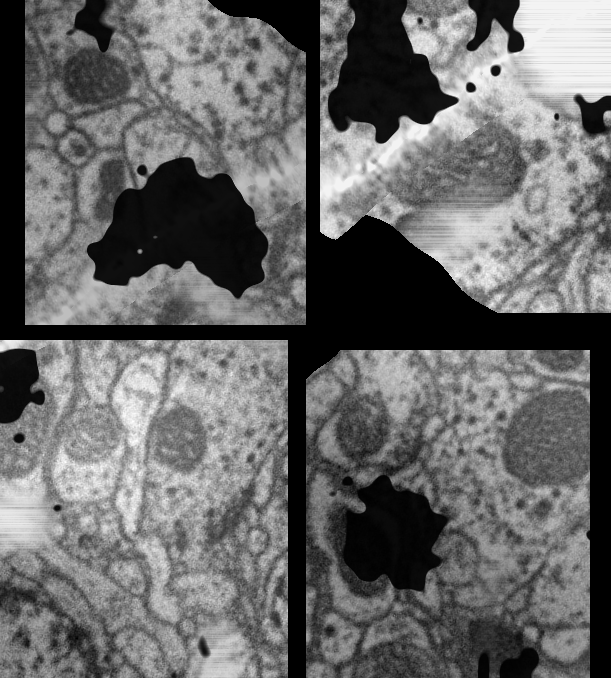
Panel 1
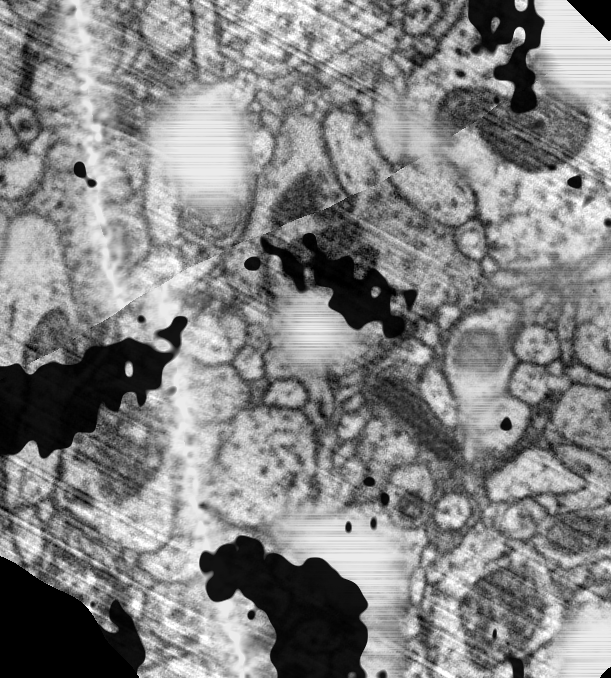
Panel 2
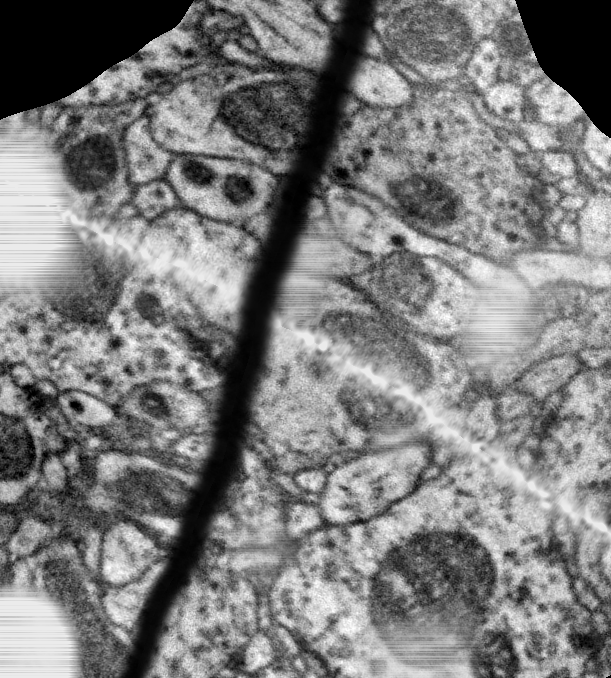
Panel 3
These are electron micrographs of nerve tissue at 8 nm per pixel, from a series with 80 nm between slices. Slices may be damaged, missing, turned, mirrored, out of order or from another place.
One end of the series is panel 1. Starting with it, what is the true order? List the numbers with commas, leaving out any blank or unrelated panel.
1, 3, 2

